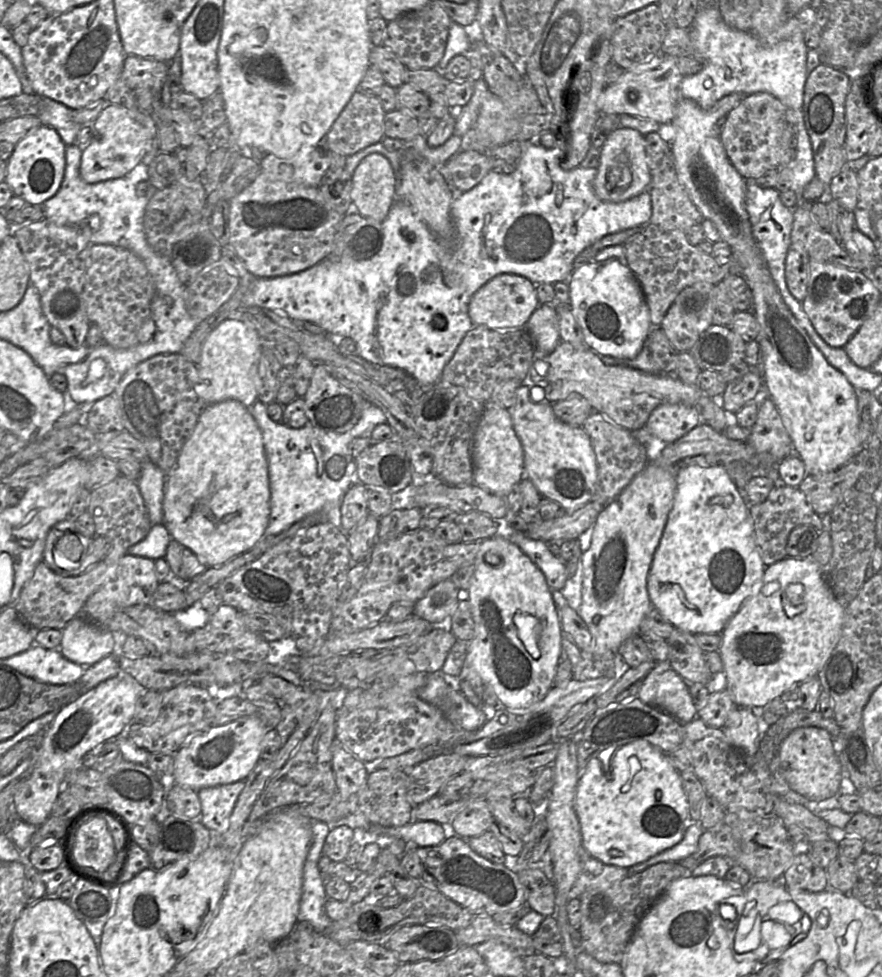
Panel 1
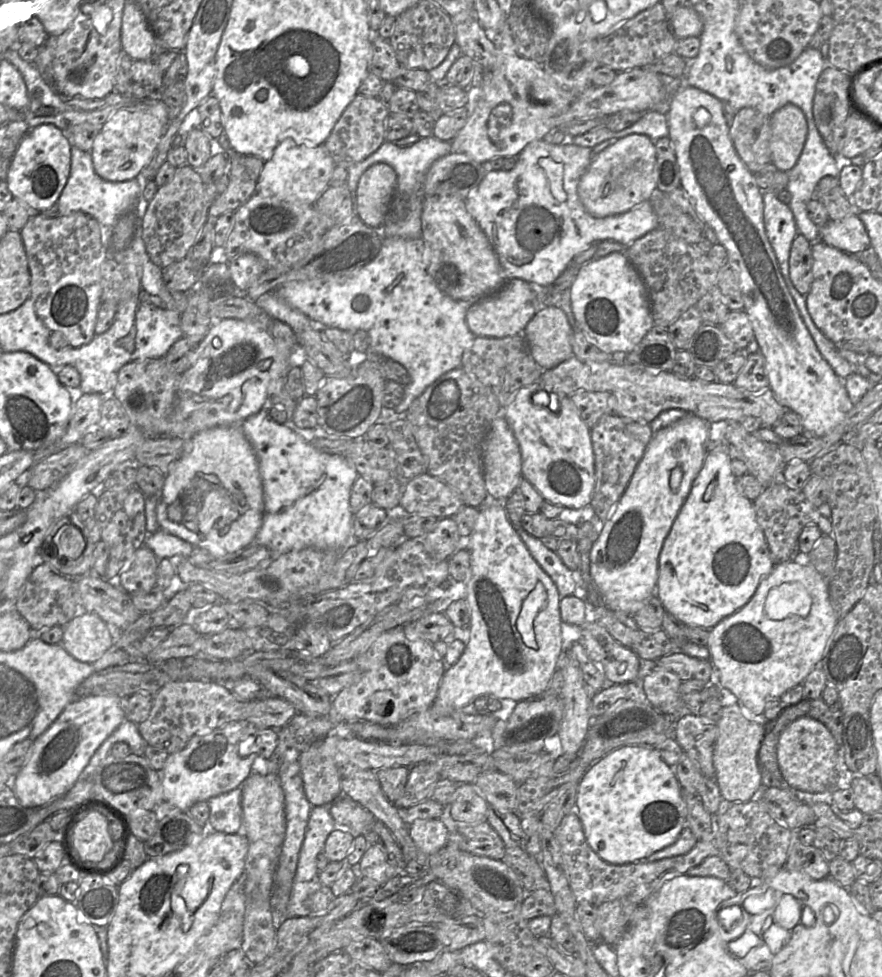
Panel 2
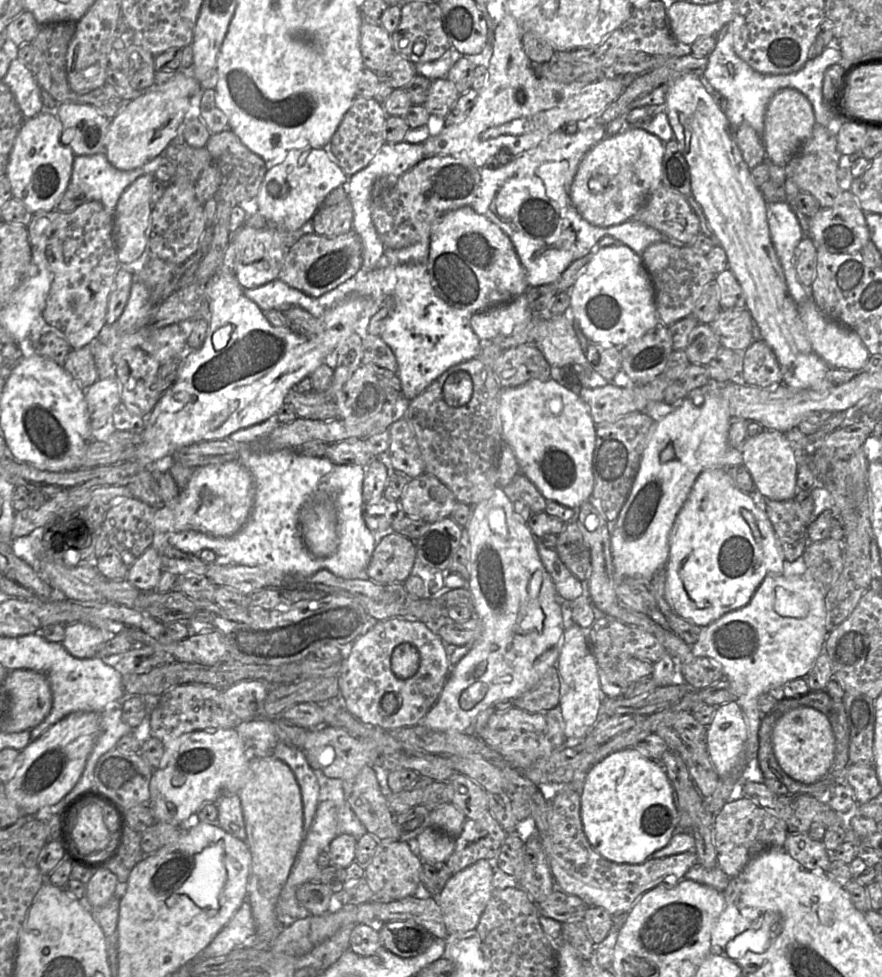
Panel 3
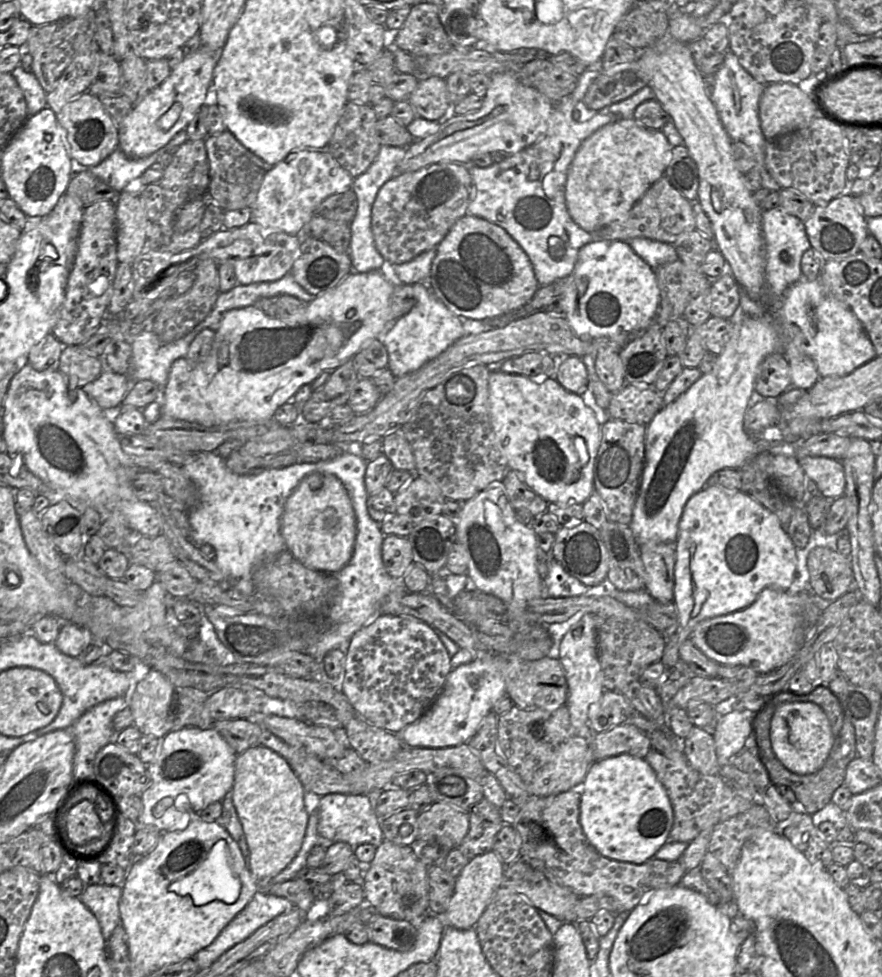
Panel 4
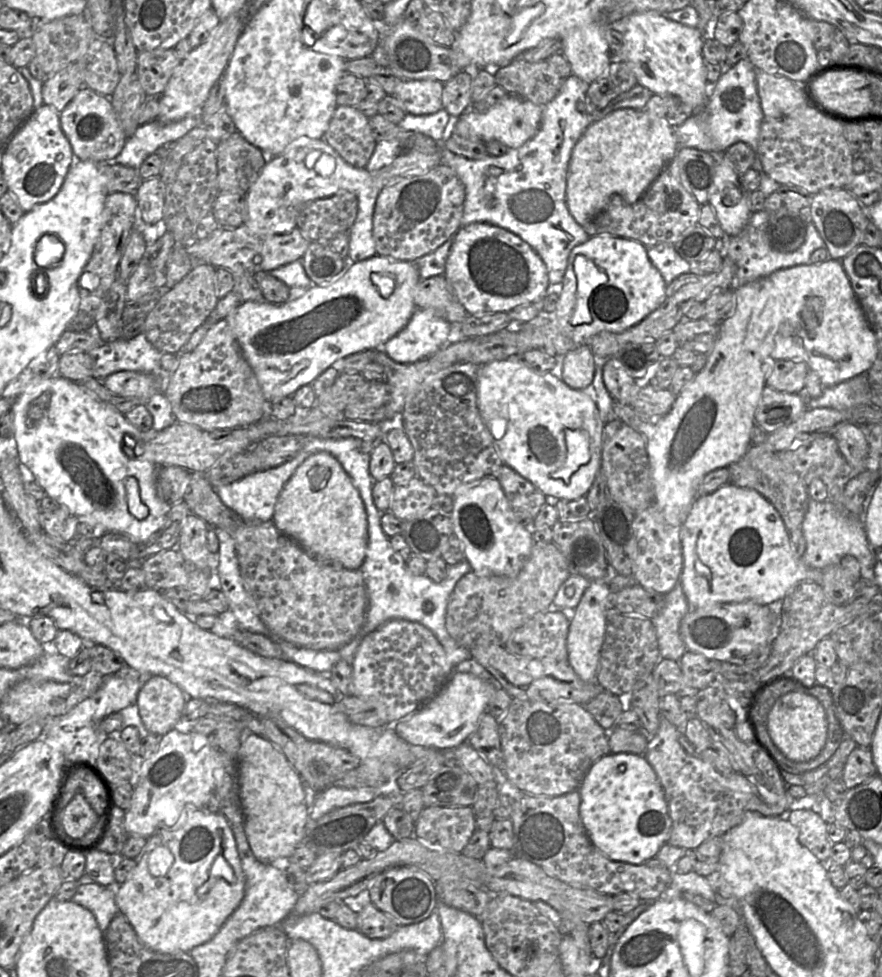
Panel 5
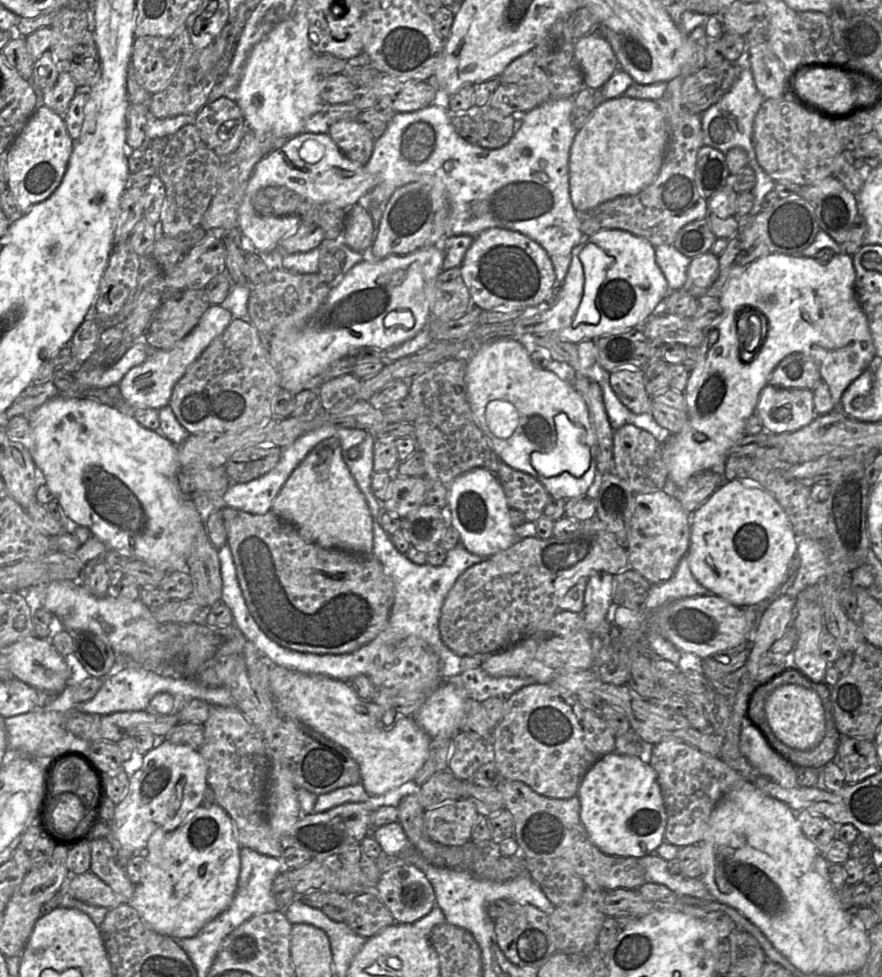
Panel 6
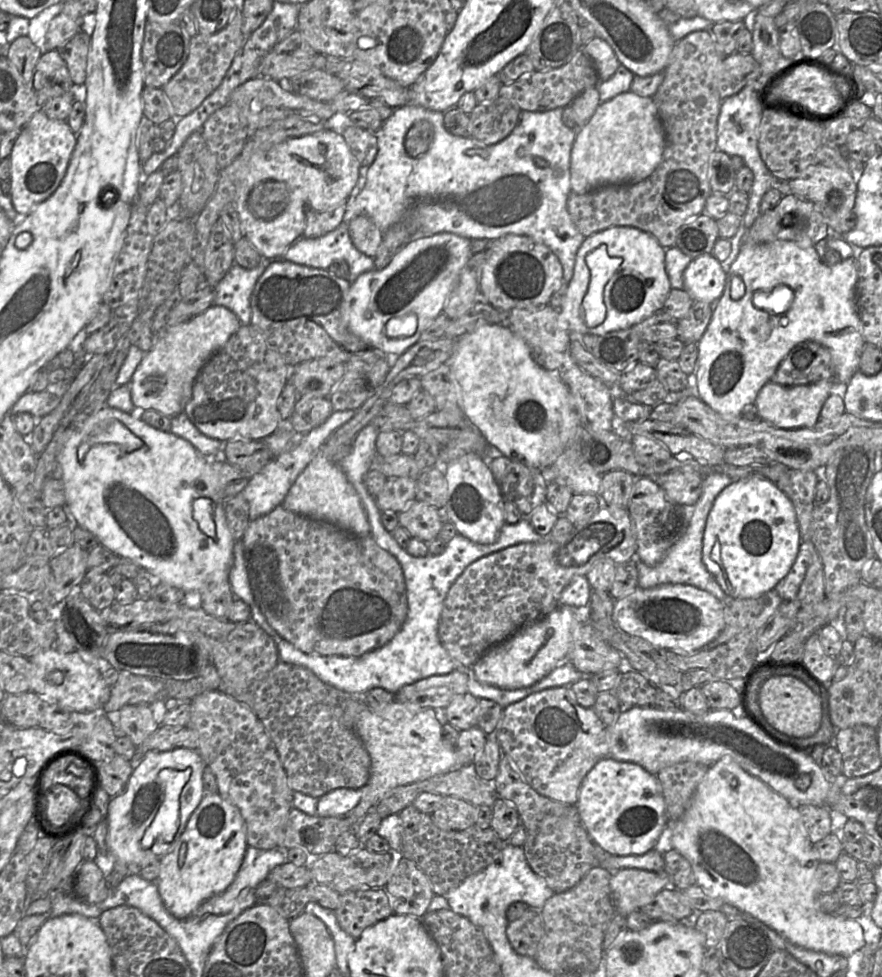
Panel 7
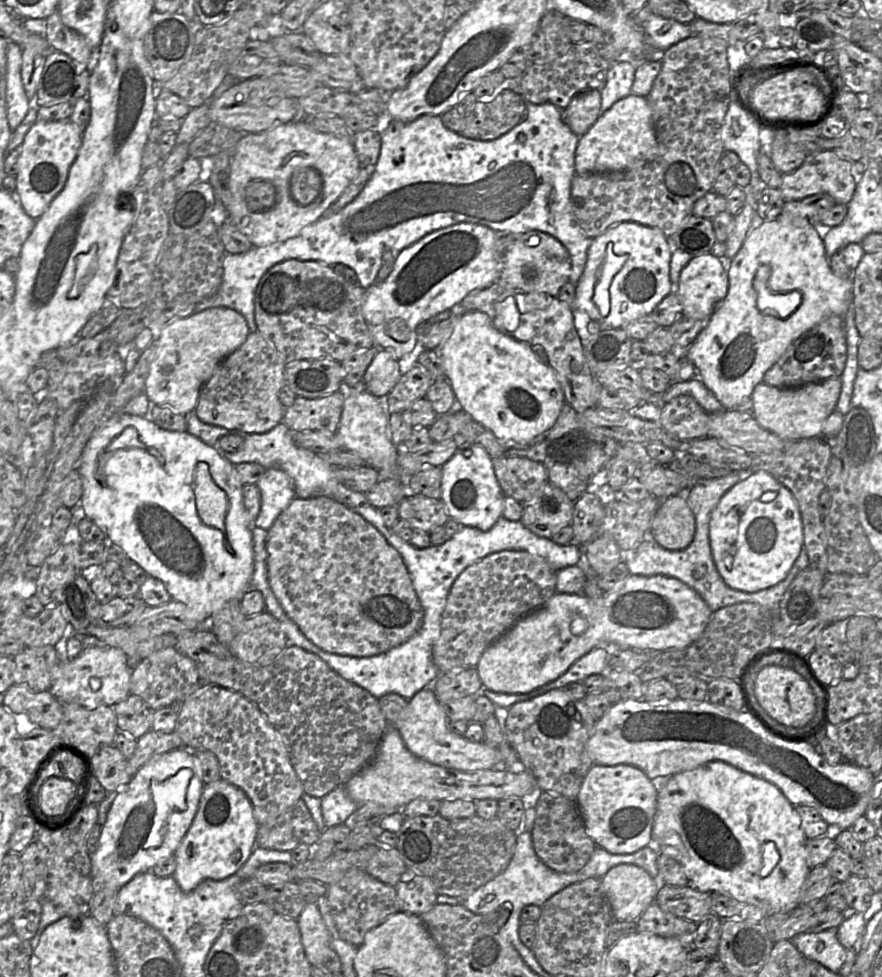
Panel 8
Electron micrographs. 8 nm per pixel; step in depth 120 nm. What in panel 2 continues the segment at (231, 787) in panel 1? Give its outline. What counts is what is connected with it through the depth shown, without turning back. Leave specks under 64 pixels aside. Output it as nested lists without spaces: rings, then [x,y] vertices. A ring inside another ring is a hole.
[[[242,785],[208,801],[211,827],[221,833],[237,834],[242,824]]]

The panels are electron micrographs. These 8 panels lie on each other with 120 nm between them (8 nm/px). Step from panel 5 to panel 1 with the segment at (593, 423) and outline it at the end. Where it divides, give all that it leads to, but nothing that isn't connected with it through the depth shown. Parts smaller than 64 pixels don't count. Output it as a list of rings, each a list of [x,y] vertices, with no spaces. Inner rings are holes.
[[[522,384],[516,391],[515,404],[508,410],[524,451],[524,475],[532,481],[542,497],[555,501],[565,512],[573,512],[592,501],[596,490],[598,466],[590,437],[582,427],[560,421],[553,412],[553,404],[532,402],[529,393],[530,388]]]

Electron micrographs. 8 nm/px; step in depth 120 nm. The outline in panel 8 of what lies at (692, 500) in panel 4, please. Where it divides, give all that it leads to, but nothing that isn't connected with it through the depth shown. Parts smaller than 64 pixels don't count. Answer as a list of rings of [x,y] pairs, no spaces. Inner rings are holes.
[[[753,472],[730,488],[712,511],[709,541],[715,566],[729,587],[754,593],[775,586],[786,578],[804,546],[797,501],[770,473]]]

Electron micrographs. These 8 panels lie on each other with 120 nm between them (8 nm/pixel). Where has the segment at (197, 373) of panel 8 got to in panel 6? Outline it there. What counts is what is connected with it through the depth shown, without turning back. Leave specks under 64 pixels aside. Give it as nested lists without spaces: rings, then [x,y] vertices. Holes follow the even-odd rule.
[[[220,304],[211,305],[200,318],[194,329],[171,349],[157,350],[146,360],[130,369],[119,382],[118,386],[123,401],[132,409],[160,408],[169,404],[173,388],[184,375],[189,365],[194,362],[210,343],[228,327],[234,319],[231,312]]]

